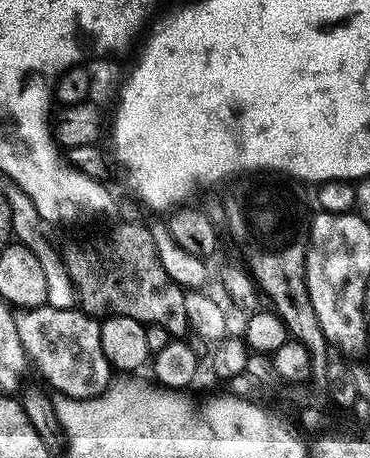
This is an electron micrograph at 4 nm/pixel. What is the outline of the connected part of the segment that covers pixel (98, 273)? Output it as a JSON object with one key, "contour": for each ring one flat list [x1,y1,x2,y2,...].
{"contour":[[123,222,108,230,106,237,110,240,111,246,107,244,107,248,101,250,101,262,99,262,99,256,95,254,95,248,91,248,91,250,89,248,75,248,75,246,66,243,61,250,67,272,69,272,69,276,77,289,78,301,82,310,99,318,110,316,135,318,146,325,167,328,172,337,184,337,184,333,188,333,190,329,187,311,185,311,186,291,184,287,177,284,169,286,167,274,163,274,159,270,157,263,160,260,148,225]]}

